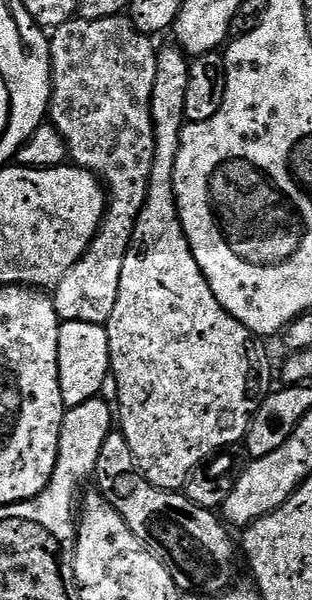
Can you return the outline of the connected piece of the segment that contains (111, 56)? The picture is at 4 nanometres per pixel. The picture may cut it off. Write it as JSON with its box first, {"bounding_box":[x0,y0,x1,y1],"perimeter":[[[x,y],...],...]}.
{"bounding_box":[50,16,157,326],"perimeter":[[[127,16],[119,18],[107,18],[106,20],[86,20],[82,17],[75,17],[72,21],[55,27],[50,34],[50,60],[52,61],[52,101],[50,103],[50,122],[56,130],[64,137],[64,143],[68,145],[68,153],[71,161],[80,166],[83,170],[90,170],[101,183],[106,187],[106,213],[104,219],[100,221],[100,230],[92,237],[92,242],[70,272],[62,276],[62,280],[54,288],[51,295],[52,303],[56,309],[61,323],[81,322],[82,324],[98,324],[104,326],[110,320],[114,312],[114,300],[118,300],[118,280],[122,280],[122,260],[130,248],[132,233],[136,227],[136,218],[142,212],[146,204],[146,192],[150,184],[150,168],[154,158],[154,124],[150,116],[150,96],[154,92],[154,68],[156,67],[157,47],[152,47],[153,39],[147,34],[138,32],[132,26],[132,22]]]}

